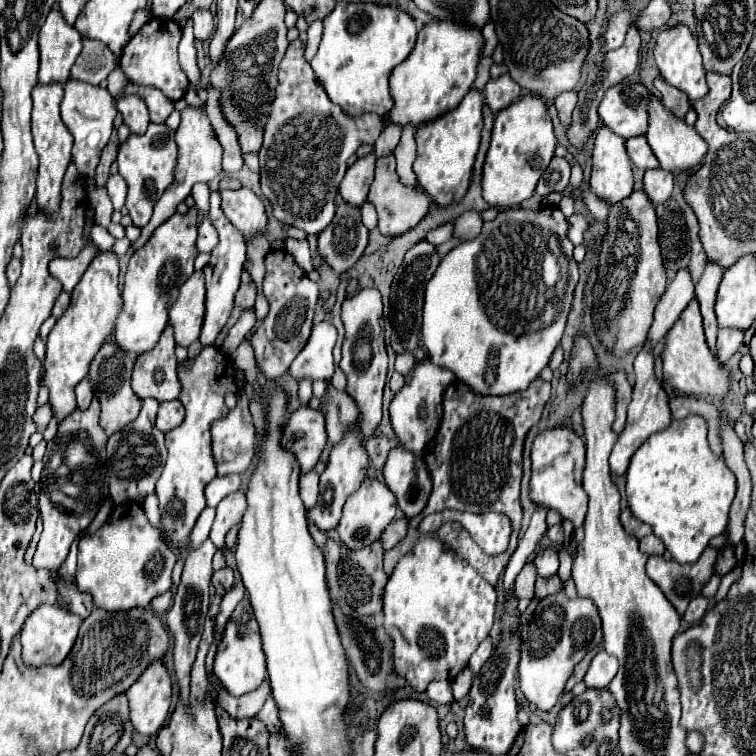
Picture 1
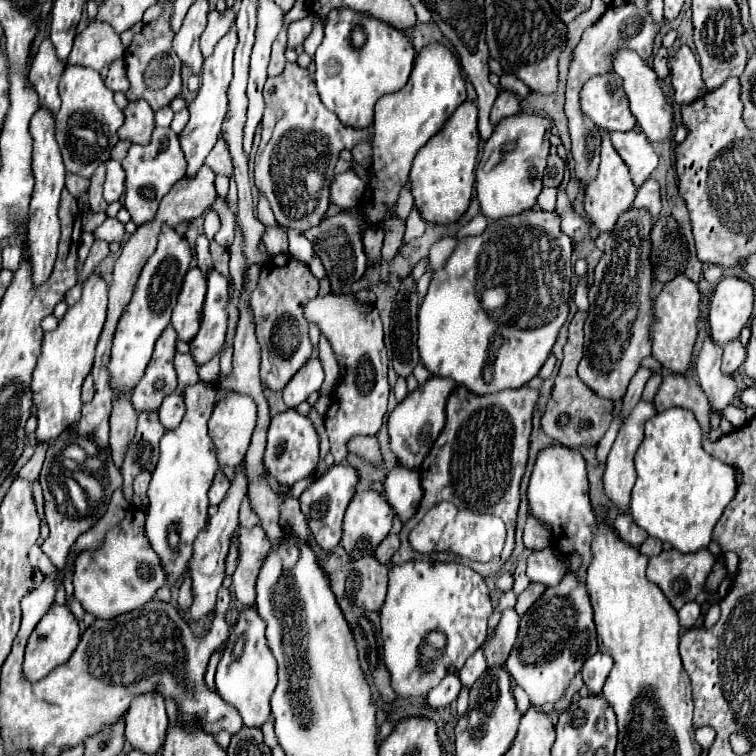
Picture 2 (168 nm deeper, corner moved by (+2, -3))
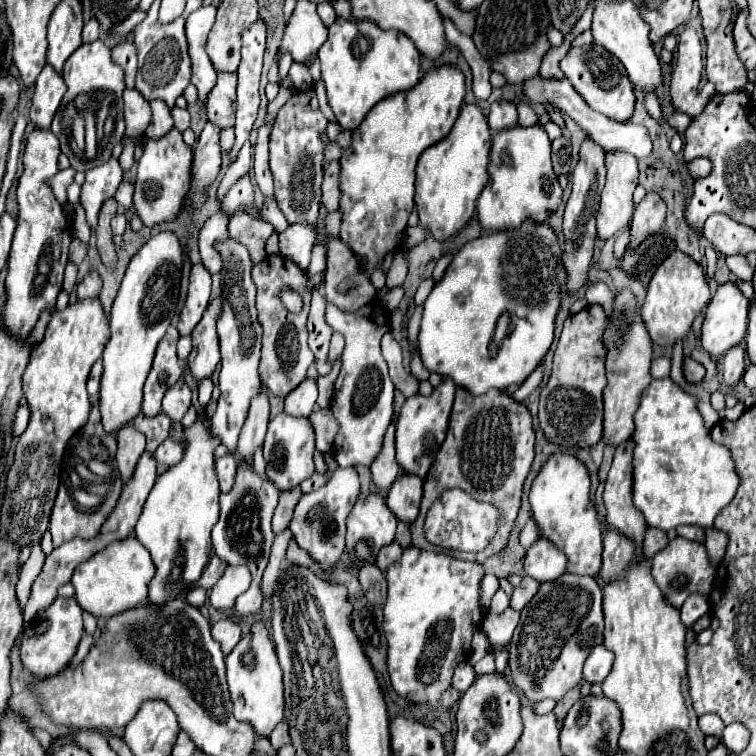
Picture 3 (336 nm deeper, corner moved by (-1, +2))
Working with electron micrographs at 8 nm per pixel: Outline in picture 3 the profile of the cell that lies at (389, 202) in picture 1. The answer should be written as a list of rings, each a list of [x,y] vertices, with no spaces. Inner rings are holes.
[[[396,253],[392,267],[386,275],[386,289],[394,289],[394,287],[402,285],[404,279],[406,279],[406,259],[404,259],[402,253]]]

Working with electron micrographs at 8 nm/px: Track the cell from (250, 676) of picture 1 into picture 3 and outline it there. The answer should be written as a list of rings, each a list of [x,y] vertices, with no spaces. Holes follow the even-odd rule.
[[[262,621],[256,623],[252,627],[252,633],[248,637],[242,637],[226,657],[226,677],[234,705],[234,717],[238,721],[250,723],[258,735],[270,737],[274,727],[284,721],[284,685],[282,669],[268,635],[268,627]]]

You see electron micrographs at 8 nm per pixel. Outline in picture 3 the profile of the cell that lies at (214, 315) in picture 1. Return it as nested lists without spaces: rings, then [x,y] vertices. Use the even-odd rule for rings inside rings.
[[[216,297],[210,303],[208,311],[204,313],[202,321],[192,331],[192,351],[188,355],[188,365],[196,381],[212,377],[220,363],[220,347],[216,335],[216,321],[220,307],[222,307],[222,297]]]

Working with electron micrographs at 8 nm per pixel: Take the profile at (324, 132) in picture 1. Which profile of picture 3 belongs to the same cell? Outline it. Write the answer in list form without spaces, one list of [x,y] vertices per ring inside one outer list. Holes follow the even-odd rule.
[[[296,91],[292,99],[276,115],[272,137],[270,137],[270,171],[274,177],[274,199],[286,221],[316,225],[320,207],[320,185],[322,185],[322,151],[324,131],[328,119],[318,109],[316,91]]]

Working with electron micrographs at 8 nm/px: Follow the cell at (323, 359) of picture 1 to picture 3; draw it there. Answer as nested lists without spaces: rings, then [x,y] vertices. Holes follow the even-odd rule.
[[[306,379],[306,381],[302,381],[302,385],[296,387],[294,393],[290,393],[286,397],[286,401],[284,401],[284,413],[292,415],[292,417],[308,417],[312,413],[316,397],[318,397],[316,381]]]

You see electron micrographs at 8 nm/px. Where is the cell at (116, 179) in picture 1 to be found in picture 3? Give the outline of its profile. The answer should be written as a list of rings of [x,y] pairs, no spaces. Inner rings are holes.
[[[110,157],[106,163],[100,163],[98,167],[84,173],[84,183],[80,191],[80,203],[86,211],[86,219],[91,227],[95,229],[98,223],[98,213],[104,201],[112,199],[120,181],[122,181],[122,167],[116,157]]]

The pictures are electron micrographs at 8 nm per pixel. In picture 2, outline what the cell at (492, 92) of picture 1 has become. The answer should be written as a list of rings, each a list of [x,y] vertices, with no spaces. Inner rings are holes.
[[[501,90],[495,104],[493,104],[493,110],[491,110],[491,122],[493,126],[501,120],[501,118],[507,118],[507,116],[513,116],[517,114],[521,108],[519,108],[519,100],[513,92],[505,92]]]

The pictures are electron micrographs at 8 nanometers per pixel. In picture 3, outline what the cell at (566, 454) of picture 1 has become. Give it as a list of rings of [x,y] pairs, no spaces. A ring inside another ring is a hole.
[[[554,453],[532,483],[530,505],[540,535],[564,551],[568,559],[566,571],[596,577],[602,567],[602,525],[588,493],[590,477],[584,463],[568,453]]]

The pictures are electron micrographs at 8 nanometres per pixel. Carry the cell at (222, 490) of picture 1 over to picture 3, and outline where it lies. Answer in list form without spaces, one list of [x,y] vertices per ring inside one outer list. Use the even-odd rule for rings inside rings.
[[[224,455],[220,459],[216,459],[214,463],[216,467],[216,475],[218,475],[218,481],[220,481],[220,491],[222,493],[228,493],[234,485],[234,477],[236,477],[236,459],[234,455]]]

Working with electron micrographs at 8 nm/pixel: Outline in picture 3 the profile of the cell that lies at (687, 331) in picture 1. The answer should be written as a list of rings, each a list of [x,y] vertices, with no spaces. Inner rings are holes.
[[[674,249],[674,253],[670,253],[654,271],[648,283],[648,293],[642,303],[640,315],[654,343],[674,345],[676,339],[686,337],[696,315],[706,307],[708,301],[710,301],[710,293],[702,265],[696,263],[690,255],[682,253],[680,249]]]

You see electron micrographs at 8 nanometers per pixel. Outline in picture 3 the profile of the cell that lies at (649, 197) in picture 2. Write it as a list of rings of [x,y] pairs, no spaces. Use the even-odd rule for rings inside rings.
[[[648,193],[634,211],[628,249],[636,249],[646,237],[654,235],[662,227],[664,217],[666,217],[666,203],[658,193]]]

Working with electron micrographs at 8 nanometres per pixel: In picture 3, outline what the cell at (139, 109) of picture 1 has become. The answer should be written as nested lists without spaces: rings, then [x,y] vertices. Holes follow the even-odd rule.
[[[156,99],[150,105],[152,105],[154,115],[152,115],[152,123],[146,129],[146,137],[148,139],[160,139],[162,135],[166,135],[174,127],[174,119],[172,119],[172,113],[166,107],[166,103]]]

